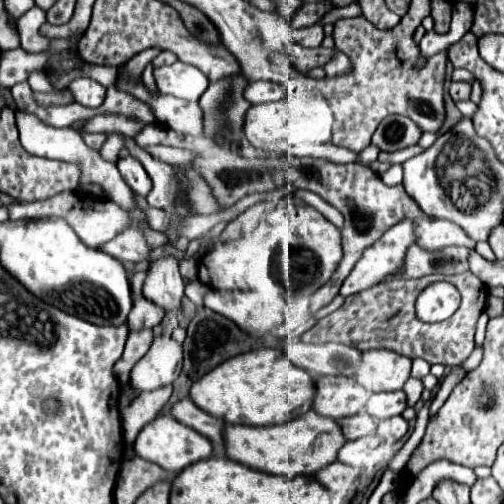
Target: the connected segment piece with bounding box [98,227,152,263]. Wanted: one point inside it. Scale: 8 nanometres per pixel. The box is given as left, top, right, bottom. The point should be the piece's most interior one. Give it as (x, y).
(130, 246)

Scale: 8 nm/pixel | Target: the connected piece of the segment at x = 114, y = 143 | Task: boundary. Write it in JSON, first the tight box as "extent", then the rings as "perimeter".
{"extent":[100,133,126,163],"perimeter":[[[110,133],[108,139],[106,139],[106,143],[104,143],[102,149],[100,149],[102,159],[110,159],[112,163],[116,163],[118,157],[120,157],[120,151],[124,149],[124,145],[126,145],[126,137],[124,137],[124,135],[120,135],[120,133]]]}

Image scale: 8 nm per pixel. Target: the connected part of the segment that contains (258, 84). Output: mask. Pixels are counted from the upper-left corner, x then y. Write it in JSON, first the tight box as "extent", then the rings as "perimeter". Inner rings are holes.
{"extent":[246,81,284,105],"perimeter":[[[250,81],[246,85],[246,101],[252,105],[256,103],[268,103],[268,101],[278,101],[284,97],[284,89],[276,83],[270,81]]]}

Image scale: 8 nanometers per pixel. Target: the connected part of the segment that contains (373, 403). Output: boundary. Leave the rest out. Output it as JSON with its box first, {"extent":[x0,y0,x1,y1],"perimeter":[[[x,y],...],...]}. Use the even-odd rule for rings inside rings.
{"extent":[366,391,406,419],"perimeter":[[[392,391],[392,393],[376,393],[368,399],[366,411],[376,419],[388,419],[394,415],[402,415],[406,409],[406,393]]]}

